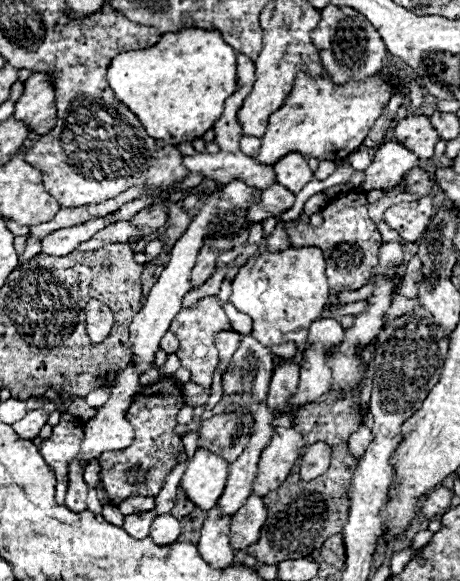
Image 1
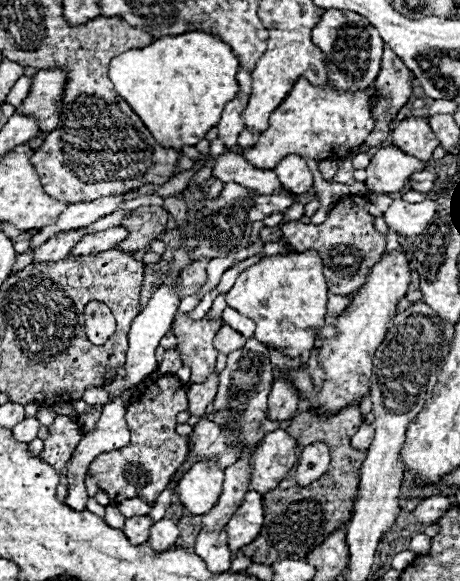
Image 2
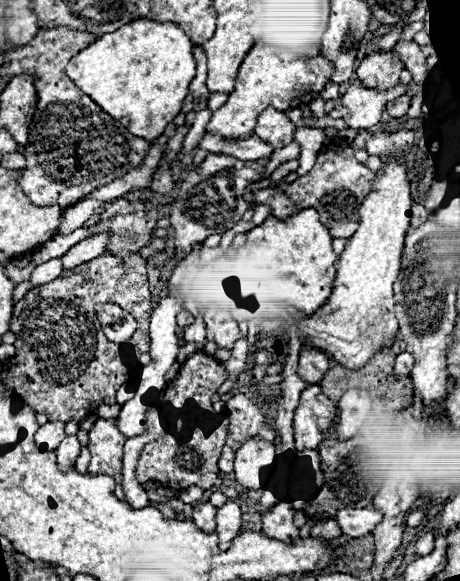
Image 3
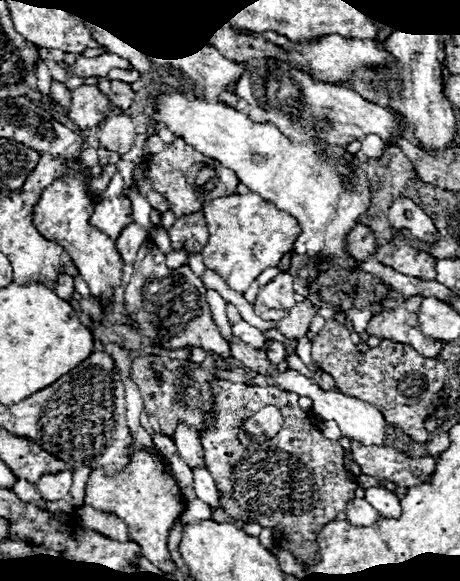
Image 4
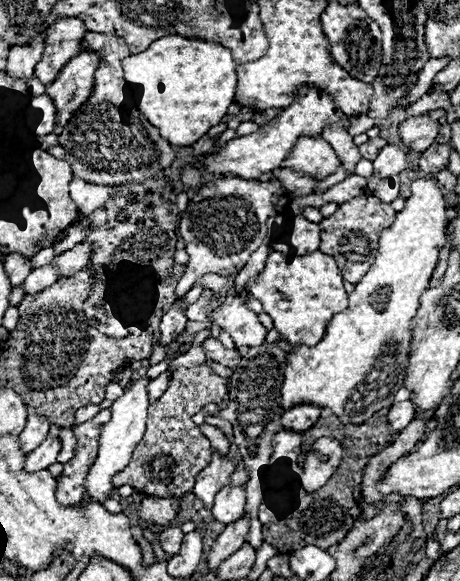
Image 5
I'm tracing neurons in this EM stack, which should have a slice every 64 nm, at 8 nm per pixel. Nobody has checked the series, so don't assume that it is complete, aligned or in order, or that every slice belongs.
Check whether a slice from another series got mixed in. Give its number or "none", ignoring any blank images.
none

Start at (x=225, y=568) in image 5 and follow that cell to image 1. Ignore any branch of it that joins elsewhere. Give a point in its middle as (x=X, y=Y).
(x=214, y=543)

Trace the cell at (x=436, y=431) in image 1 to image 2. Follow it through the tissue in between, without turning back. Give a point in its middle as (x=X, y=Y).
(x=453, y=427)

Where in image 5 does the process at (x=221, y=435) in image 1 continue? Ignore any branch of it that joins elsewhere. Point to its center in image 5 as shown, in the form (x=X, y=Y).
(x=210, y=481)

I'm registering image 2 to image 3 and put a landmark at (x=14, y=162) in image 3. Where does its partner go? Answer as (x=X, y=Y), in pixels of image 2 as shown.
(x=38, y=144)

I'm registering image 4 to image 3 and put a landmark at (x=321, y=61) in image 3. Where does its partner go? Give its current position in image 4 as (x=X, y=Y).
(x=58, y=160)

